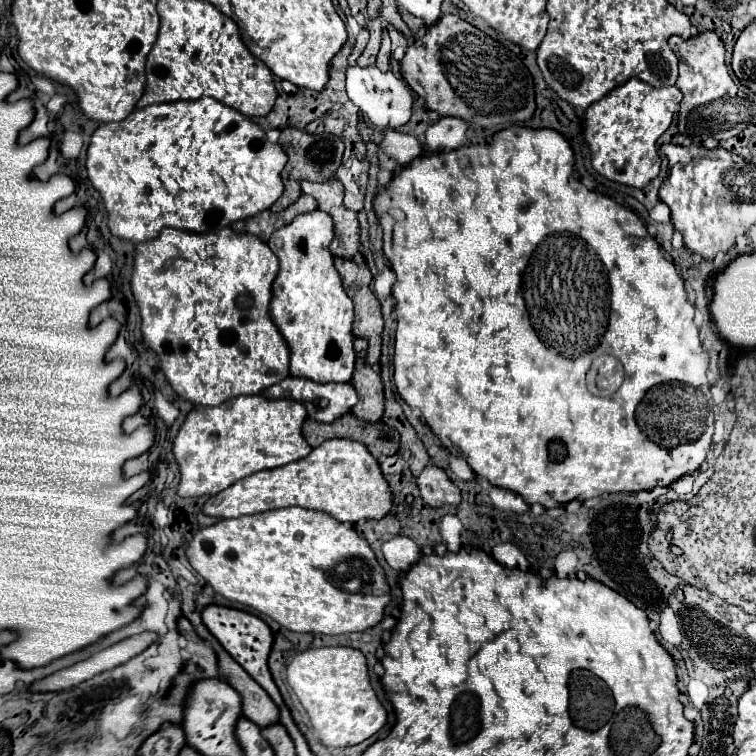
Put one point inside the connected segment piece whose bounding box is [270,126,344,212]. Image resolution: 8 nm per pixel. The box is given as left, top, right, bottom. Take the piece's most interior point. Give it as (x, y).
(315, 157)

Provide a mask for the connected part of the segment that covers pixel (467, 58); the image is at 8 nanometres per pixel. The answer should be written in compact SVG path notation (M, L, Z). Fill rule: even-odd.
M444 14L440 20L426 28L422 38L416 38L412 46L408 46L404 58L400 60L400 74L406 80L406 84L424 98L426 106L440 116L456 116L466 120L472 126L490 128L496 124L514 124L524 122L532 116L536 104L534 104L534 82L528 72L528 68L522 64L522 60L510 52L504 44L490 38L488 34L480 32L476 26L468 24L456 14Z

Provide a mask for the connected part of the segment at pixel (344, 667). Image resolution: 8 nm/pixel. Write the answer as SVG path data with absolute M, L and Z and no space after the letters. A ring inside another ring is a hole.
M346 646L308 648L290 660L286 680L308 712L318 738L328 748L360 744L386 724L386 710L370 686L366 658L360 650Z

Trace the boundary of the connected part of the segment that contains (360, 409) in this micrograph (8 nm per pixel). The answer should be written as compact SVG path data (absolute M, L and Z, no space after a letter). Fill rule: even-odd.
M354 340L356 366L350 382L358 392L358 404L352 408L352 414L362 422L378 422L384 414L384 390L378 372L366 364L366 348L366 340Z

